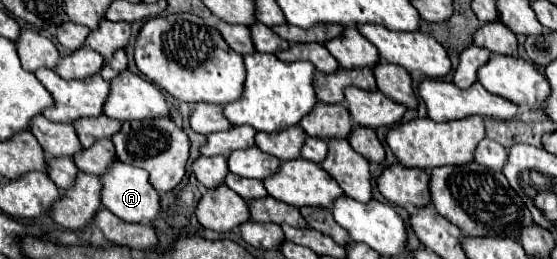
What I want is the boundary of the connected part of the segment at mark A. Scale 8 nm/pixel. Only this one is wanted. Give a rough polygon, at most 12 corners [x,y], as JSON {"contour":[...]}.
{"contour":[[135,165],[101,175],[101,205],[127,223],[159,213],[159,193]]}

